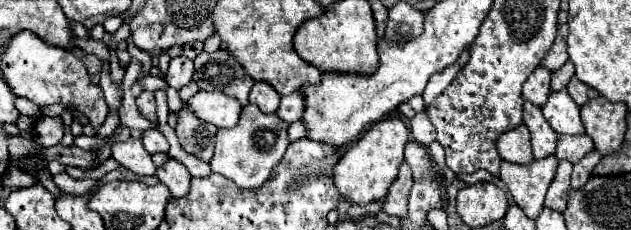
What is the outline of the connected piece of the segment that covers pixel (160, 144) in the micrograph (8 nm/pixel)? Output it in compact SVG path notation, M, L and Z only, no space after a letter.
M146 129L142 131L142 143L144 149L152 155L152 153L168 153L168 141L166 137L158 131L158 129Z

